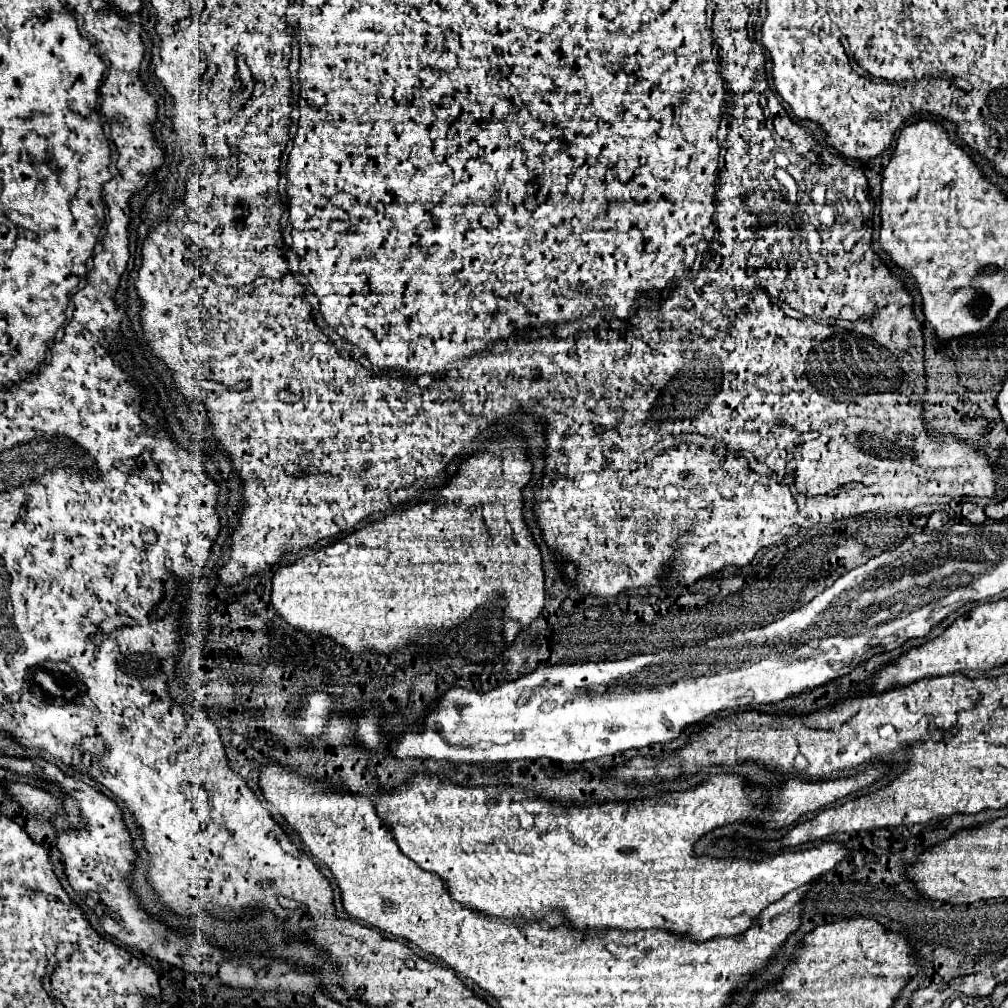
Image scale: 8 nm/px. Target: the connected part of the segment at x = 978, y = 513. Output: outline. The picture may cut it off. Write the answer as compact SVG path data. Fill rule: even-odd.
M963 503L963 517L965 517L969 523L983 523L983 521L985 521L983 509L975 507L973 503Z

